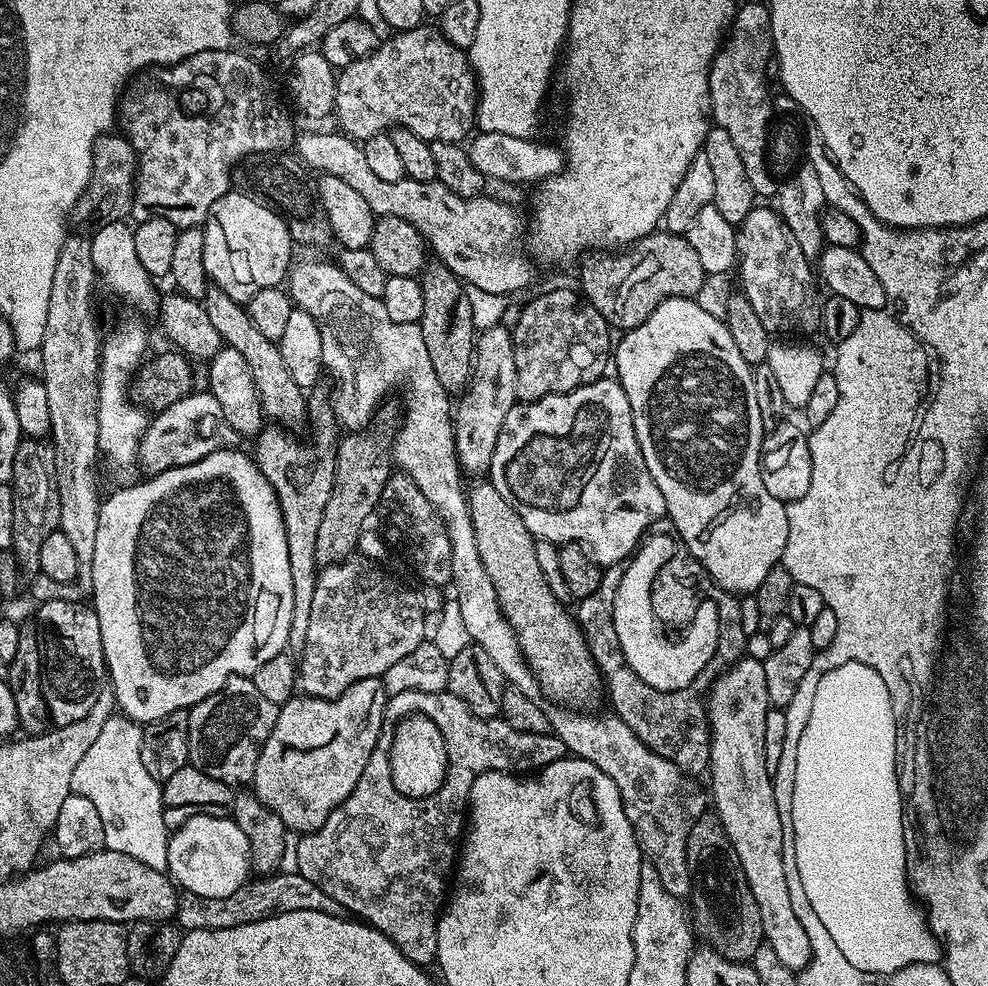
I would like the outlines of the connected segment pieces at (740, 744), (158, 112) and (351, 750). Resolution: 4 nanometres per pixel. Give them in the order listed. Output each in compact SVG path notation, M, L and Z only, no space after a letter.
M745 655L732 667L725 668L710 685L710 691L706 696L706 707L708 727L712 729L710 800L734 846L734 854L738 854L738 862L742 862L742 870L746 874L750 894L754 894L754 902L758 902L758 914L762 914L764 944L770 950L774 950L774 954L778 954L778 962L790 966L793 970L805 968L812 961L810 938L806 938L806 930L802 930L802 922L798 922L798 917L794 915L790 903L790 889L786 886L786 870L782 867L782 822L778 819L778 802L774 802L772 773L766 770L766 714L770 705L766 694L764 661Z
M225 50L223 52L199 52L190 58L180 60L177 64L149 66L139 73L123 89L118 100L118 128L128 145L136 151L136 193L132 199L131 219L139 222L152 216L166 218L177 229L194 228L203 225L204 219L210 214L214 202L222 198L233 187L232 169L248 156L263 156L265 154L280 154L283 148L291 149L298 135L297 129L292 129L292 116L284 109L276 88L270 77L264 73L264 68L256 60L251 60L244 52Z
M371 676L354 682L354 686L350 686L341 696L335 696L332 700L296 694L279 705L280 713L276 725L270 738L266 738L260 748L250 784L255 796L270 810L274 810L278 818L282 818L285 828L296 834L317 832L336 807L346 802L346 798L350 798L380 737L384 707L388 705L388 698L389 693L384 691L383 679Z

